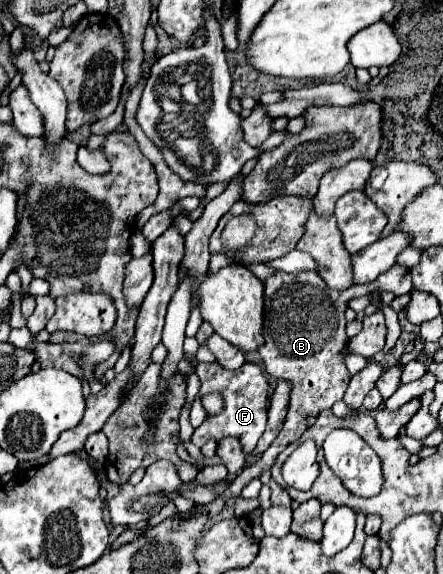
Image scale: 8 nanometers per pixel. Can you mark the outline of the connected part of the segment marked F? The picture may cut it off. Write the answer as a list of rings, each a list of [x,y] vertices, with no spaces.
[[[217,361],[215,363],[197,363],[195,373],[201,379],[199,397],[205,397],[213,391],[221,393],[223,397],[223,409],[217,415],[207,415],[207,419],[195,429],[193,433],[193,445],[203,447],[211,437],[215,441],[221,441],[225,437],[239,439],[243,453],[251,453],[259,441],[259,437],[265,431],[267,423],[267,395],[269,395],[269,383],[263,373],[263,369],[255,363],[243,363],[239,369],[229,371],[223,369]]]

